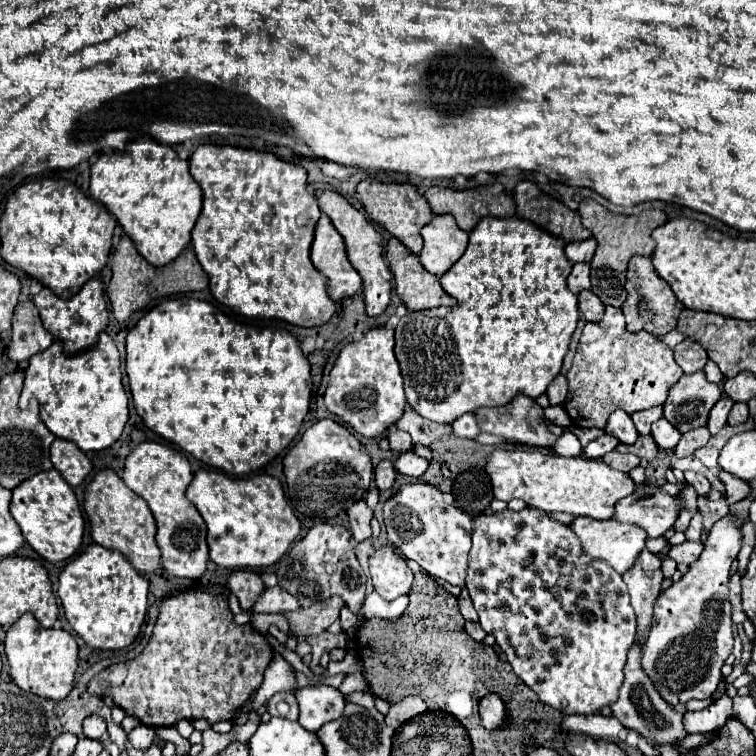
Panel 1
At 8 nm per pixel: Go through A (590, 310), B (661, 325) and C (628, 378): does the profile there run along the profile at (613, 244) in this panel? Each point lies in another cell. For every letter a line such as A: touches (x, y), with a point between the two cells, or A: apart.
A: touches (597, 297)
B: touches (626, 273)
C: touches (613, 305)

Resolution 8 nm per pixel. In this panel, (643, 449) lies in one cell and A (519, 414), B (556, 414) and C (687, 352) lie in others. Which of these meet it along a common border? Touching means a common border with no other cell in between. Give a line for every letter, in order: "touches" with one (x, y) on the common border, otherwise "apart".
A: apart
B: apart
C: apart

